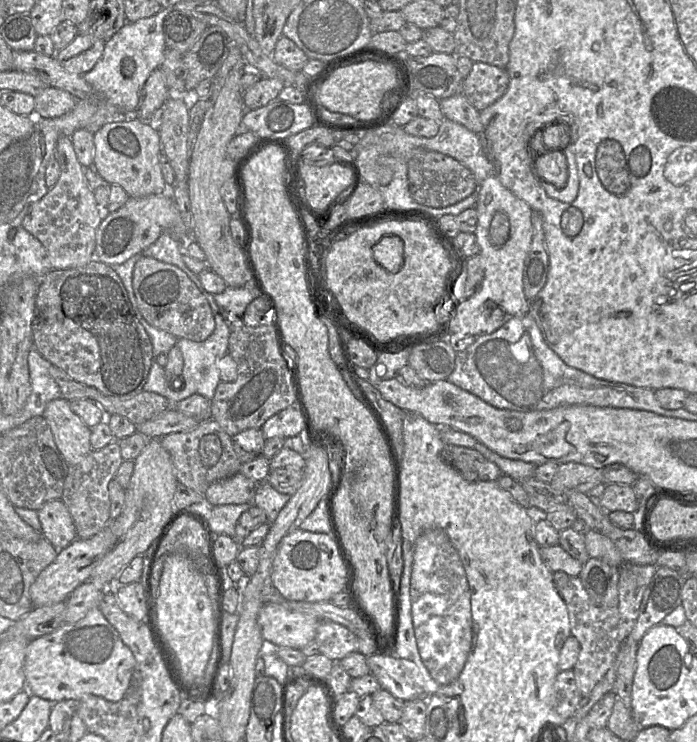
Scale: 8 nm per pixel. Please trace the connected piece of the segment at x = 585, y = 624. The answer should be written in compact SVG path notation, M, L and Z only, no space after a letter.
M555 572L553 581L567 605L571 635L576 637L580 643L580 652L573 671L576 685L584 697L594 689L617 660L622 646L618 636L619 610L618 607L606 608L596 605L579 577L570 576L565 572Z

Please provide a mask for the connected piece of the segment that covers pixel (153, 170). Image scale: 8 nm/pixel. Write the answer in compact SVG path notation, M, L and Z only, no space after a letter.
M138 117L108 122L94 132L94 170L108 184L119 185L130 197L169 194L161 170L160 135L155 125Z

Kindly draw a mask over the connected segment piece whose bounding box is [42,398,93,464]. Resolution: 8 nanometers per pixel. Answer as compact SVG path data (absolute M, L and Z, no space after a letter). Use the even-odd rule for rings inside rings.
M51 400L42 416L50 426L58 450L69 464L82 461L93 451L91 428L72 411L68 400Z

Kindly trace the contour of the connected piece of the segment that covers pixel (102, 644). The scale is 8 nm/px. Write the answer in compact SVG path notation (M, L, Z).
M92 609L83 619L31 640L24 661L26 690L52 704L78 702L88 695L118 702L129 687L134 668L131 651L99 609Z

